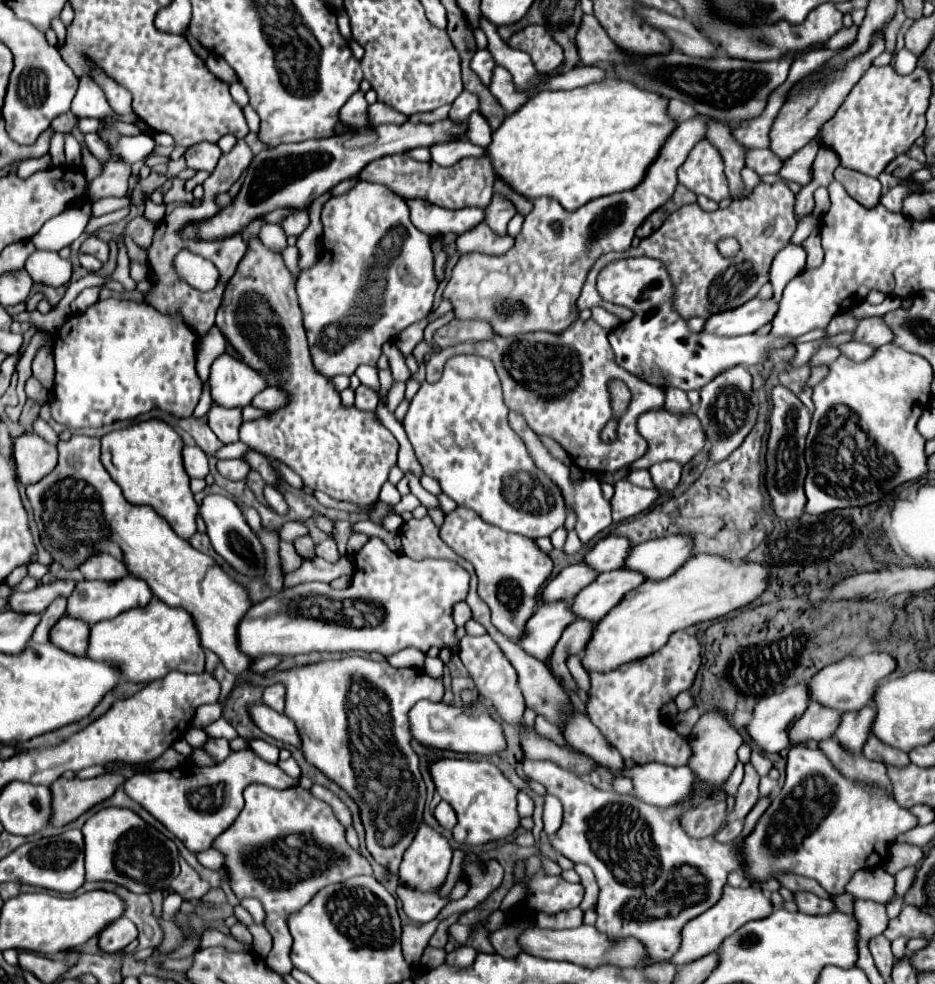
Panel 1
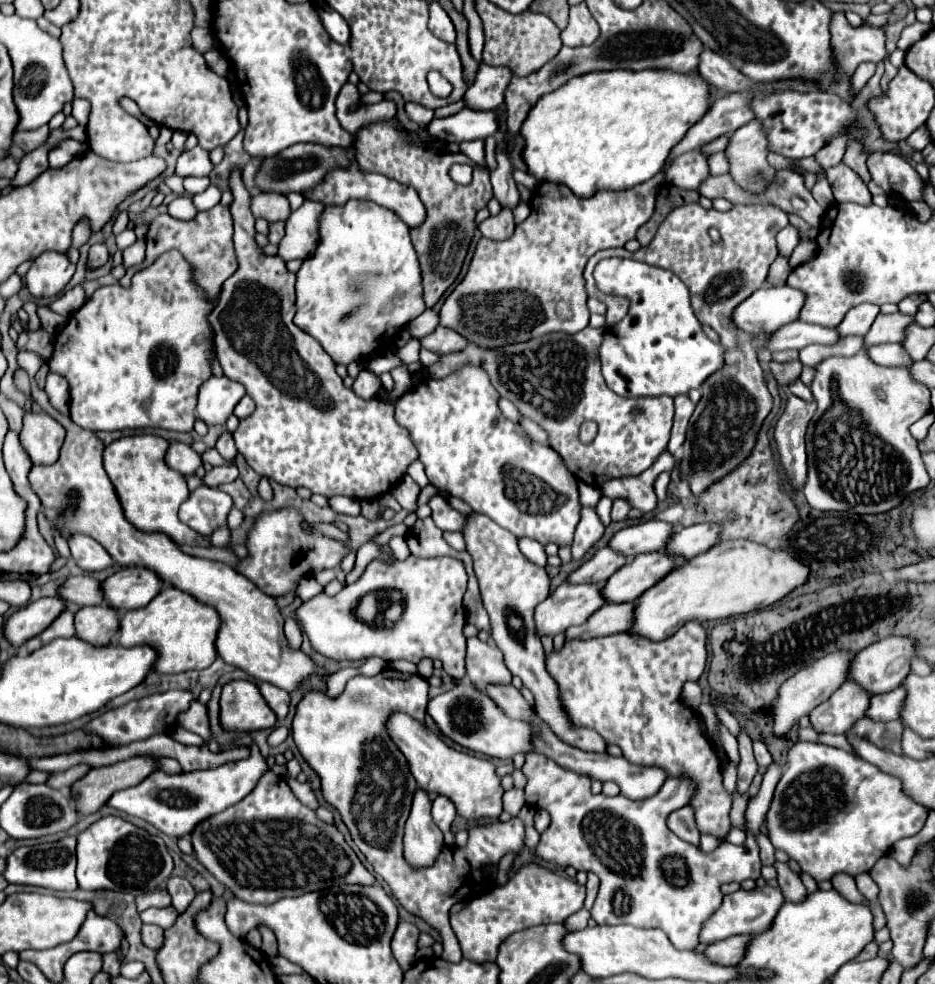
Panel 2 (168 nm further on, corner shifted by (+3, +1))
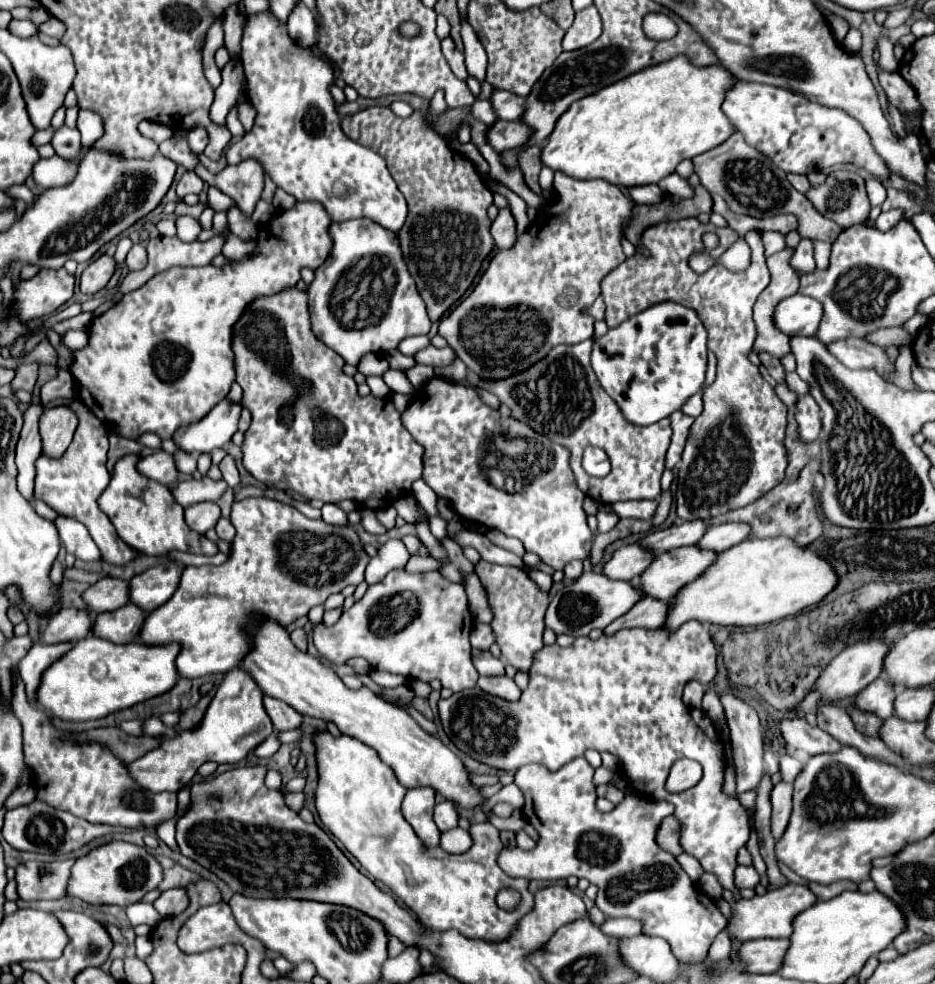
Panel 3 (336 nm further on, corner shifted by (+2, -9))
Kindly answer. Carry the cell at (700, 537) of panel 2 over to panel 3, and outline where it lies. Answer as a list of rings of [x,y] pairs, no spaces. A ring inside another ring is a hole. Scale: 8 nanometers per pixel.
[[[728,522],[728,524],[720,524],[720,526],[710,526],[696,546],[702,550],[712,550],[712,552],[720,554],[720,552],[740,544],[742,540],[746,540],[748,534],[750,534],[750,526],[742,524],[742,522]]]

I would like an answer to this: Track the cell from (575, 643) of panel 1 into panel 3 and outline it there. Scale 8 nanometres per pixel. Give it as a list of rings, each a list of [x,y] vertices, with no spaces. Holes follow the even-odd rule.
[[[644,598],[636,602],[636,606],[628,610],[628,614],[622,614],[614,622],[610,622],[604,628],[604,634],[606,636],[616,634],[618,630],[624,630],[624,628],[660,628],[666,620],[666,610],[668,610],[668,602]]]

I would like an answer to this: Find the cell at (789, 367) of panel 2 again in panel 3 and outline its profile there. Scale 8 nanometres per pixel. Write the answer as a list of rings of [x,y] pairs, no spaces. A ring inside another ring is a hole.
[[[762,352],[762,354],[760,354],[760,360],[762,360],[762,364],[766,366],[768,374],[770,374],[778,384],[784,384],[784,382],[786,382],[786,370],[784,370],[784,366],[782,366],[782,362],[780,362],[778,358]]]

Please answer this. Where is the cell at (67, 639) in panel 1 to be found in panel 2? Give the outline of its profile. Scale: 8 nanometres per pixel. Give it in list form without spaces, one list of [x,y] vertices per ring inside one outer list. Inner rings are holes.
[[[107,604],[83,606],[75,618],[77,636],[91,642],[93,646],[111,644],[119,632],[119,612]]]

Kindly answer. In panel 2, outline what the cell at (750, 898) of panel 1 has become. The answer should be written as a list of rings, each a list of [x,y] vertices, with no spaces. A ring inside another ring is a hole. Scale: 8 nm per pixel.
[[[763,886],[763,888],[753,888],[753,890],[737,890],[729,896],[725,896],[721,908],[711,916],[711,920],[707,920],[707,924],[703,924],[701,942],[713,944],[715,940],[723,940],[723,938],[729,938],[729,936],[735,936],[735,934],[765,932],[767,928],[771,928],[775,914],[779,912],[783,902],[785,902],[785,898],[783,898],[781,888]]]

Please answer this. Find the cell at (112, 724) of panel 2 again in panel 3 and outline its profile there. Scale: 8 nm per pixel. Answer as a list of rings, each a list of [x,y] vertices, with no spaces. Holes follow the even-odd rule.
[[[128,720],[128,722],[122,722],[120,724],[120,730],[130,734],[130,736],[144,736],[144,722],[142,720]]]

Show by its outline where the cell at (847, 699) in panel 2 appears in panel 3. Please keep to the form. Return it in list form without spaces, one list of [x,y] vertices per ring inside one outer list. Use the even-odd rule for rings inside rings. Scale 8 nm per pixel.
[[[876,678],[876,682],[868,684],[860,694],[856,694],[854,706],[860,712],[870,712],[884,720],[894,714],[894,696],[894,686],[886,678]]]

